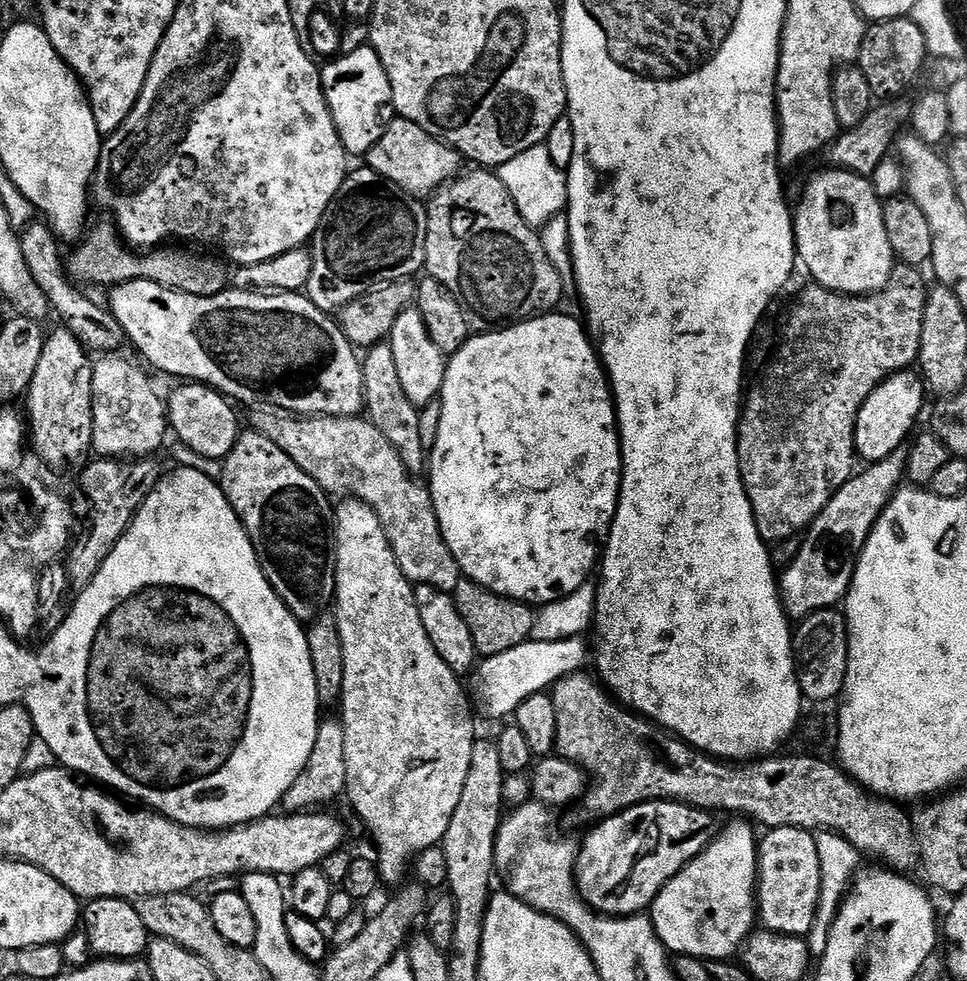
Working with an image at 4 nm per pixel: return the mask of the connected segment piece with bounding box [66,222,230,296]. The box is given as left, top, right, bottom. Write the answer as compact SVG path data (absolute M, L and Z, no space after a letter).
M112 222L100 224L91 232L92 229L73 247L77 248L73 250L72 256L70 252L66 260L68 274L77 285L101 284L104 290L108 290L131 280L145 280L195 296L217 296L229 287L229 265L215 255L196 257L194 253L187 252L192 250L184 246L160 246L141 254L129 247L119 228Z

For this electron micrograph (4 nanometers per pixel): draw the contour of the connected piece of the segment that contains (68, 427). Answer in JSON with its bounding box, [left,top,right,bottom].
[26,326,95,469]

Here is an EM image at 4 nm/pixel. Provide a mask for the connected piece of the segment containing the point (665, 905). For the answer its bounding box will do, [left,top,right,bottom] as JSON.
[650,818,758,960]

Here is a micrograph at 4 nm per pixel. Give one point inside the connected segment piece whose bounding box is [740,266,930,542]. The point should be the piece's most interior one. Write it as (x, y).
(798, 429)

